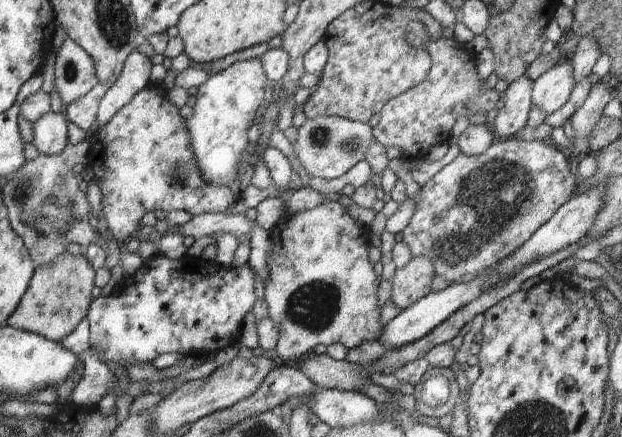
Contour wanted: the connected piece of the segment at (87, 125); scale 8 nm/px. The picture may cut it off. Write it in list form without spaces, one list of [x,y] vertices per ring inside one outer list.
[[[101,83],[94,86],[94,89],[88,92],[86,97],[76,100],[76,103],[65,106],[63,109],[64,116],[69,122],[86,131],[87,134],[92,133],[96,126],[96,116],[100,102],[106,95],[108,88],[110,87],[106,87]]]

